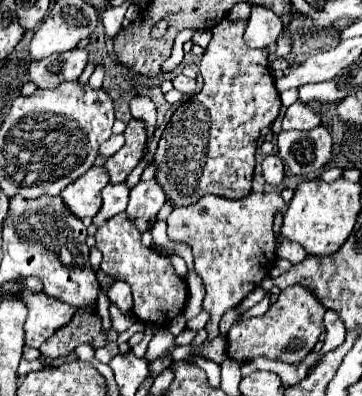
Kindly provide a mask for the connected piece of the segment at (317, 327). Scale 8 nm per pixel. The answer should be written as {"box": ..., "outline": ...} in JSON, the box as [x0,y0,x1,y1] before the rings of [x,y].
{"box":[228,285,324,363],"outline":[[[292,285],[284,289],[276,303],[260,317],[240,319],[228,331],[228,355],[238,363],[252,357],[268,357],[284,363],[300,363],[316,345],[318,337],[324,333],[324,309],[320,301],[302,285]]]}

